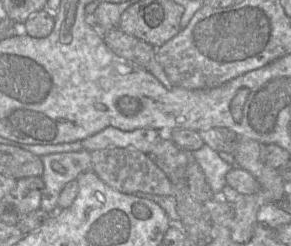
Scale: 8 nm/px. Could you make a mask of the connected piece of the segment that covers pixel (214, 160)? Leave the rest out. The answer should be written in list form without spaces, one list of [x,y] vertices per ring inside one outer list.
[[[206,144],[191,153],[201,167],[212,192],[216,196],[221,196],[222,189],[227,185],[226,175],[232,166]]]

